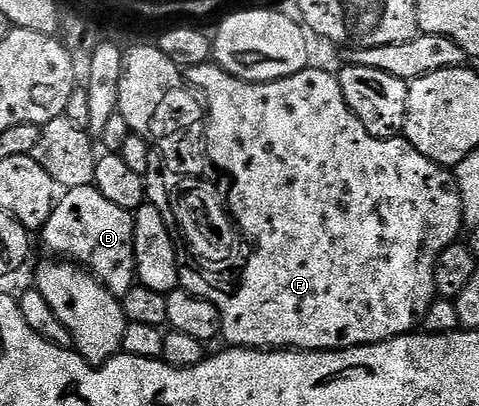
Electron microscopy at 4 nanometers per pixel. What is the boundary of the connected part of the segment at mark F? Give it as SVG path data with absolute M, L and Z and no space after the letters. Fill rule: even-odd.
M206 64L203 66L191 66L184 71L185 81L189 83L194 91L199 92L203 99L204 105L207 107L207 125L205 127L205 144L204 151L208 161L221 162L221 166L229 166L229 170L233 170L233 175L237 177L237 186L233 189L233 210L237 210L237 218L241 218L241 226L245 226L245 230L249 230L249 235L253 237L253 242L257 242L257 254L253 257L253 263L249 265L249 278L245 278L245 289L241 289L233 298L217 298L217 311L221 317L221 333L222 339L226 338L228 345L233 348L242 350L283 350L292 348L295 350L303 350L312 352L314 350L350 350L352 346L371 346L374 342L385 342L388 338L397 338L401 334L414 333L422 325L425 313L429 305L434 302L437 289L435 288L435 264L437 257L448 248L450 244L458 241L463 234L463 208L459 200L459 188L457 187L456 177L446 167L435 164L431 160L427 160L427 156L423 156L404 137L383 139L371 136L371 132L367 132L367 128L363 128L363 124L359 124L359 120L347 108L347 100L343 100L343 88L339 84L337 74L331 72L328 74L325 70L313 70L314 68L306 68L300 70L295 76L284 78L283 80L275 80L274 82L244 82L235 76L228 74L222 66L216 64Z

